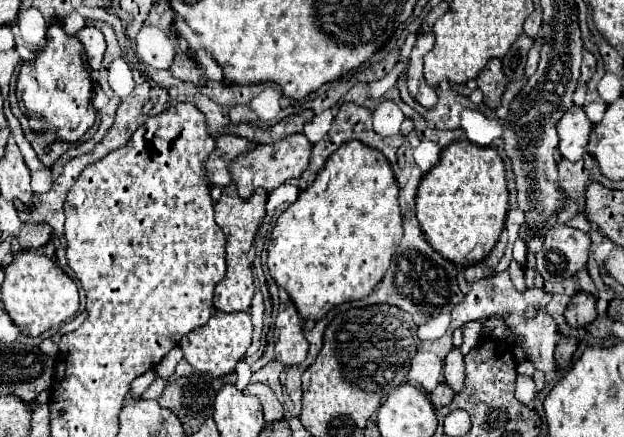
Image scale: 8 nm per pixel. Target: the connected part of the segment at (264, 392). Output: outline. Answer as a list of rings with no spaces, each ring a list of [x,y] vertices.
[[[251,383],[243,393],[259,397],[259,401],[261,401],[261,405],[263,405],[265,421],[277,421],[277,419],[281,419],[281,403],[277,401],[277,397],[275,397],[275,393],[271,391],[269,385]]]

